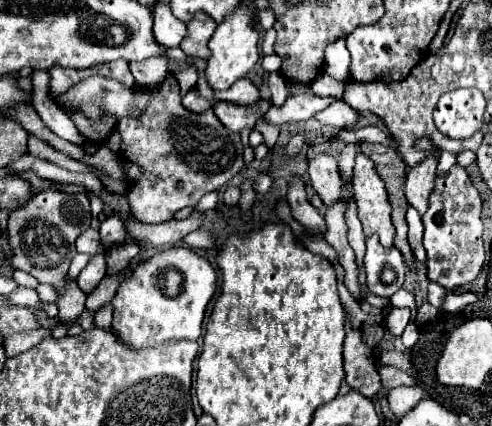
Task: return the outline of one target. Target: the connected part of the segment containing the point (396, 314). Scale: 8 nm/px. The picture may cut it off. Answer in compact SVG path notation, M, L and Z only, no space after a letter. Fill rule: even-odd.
M392 307L388 317L386 317L386 331L394 337L400 337L404 327L408 325L410 321L410 309L398 309L398 307Z

